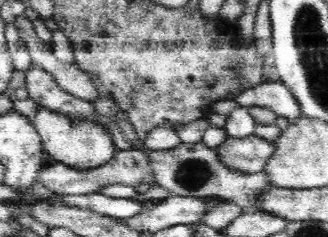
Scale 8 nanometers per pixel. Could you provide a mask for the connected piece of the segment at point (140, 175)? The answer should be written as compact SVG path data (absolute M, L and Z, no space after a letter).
M143 148L118 150L117 154L113 155L113 159L105 165L88 170L70 171L63 162L57 162L51 166L45 165L40 171L37 181L41 182L45 188L61 195L87 195L101 189L101 187L117 185L117 183L133 186L146 183L150 187L156 183L149 163L149 156Z

